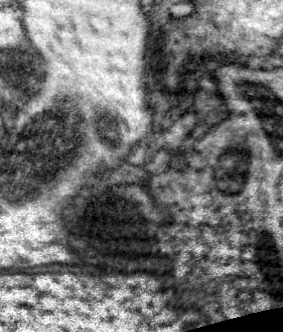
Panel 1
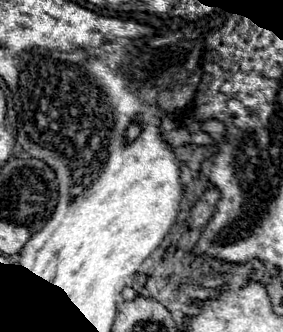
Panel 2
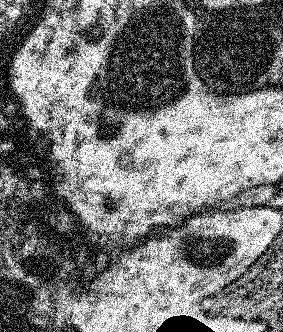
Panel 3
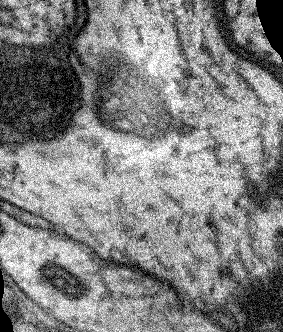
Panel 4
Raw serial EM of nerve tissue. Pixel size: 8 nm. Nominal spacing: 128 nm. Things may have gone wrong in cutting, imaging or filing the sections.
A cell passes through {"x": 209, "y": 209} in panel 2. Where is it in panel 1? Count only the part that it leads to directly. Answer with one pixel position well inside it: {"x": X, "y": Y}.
{"x": 211, "y": 108}

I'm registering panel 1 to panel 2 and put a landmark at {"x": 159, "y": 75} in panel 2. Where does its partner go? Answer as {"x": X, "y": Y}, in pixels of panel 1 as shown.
{"x": 133, "y": 227}

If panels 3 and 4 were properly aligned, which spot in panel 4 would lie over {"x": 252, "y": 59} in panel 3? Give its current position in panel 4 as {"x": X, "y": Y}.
{"x": 10, "y": 103}

